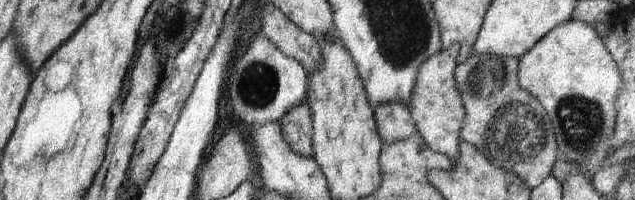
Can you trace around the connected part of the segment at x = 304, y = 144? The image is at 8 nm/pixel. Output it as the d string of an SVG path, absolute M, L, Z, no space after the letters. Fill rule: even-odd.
M307 102L292 106L280 120L283 140L291 150L313 159L312 114Z

